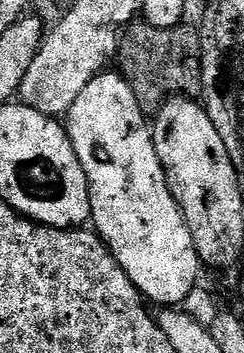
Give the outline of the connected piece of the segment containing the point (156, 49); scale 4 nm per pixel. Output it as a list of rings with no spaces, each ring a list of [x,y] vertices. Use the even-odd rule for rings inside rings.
[[[134,21],[124,28],[115,56],[119,74],[131,85],[142,111],[156,113],[168,99],[197,97],[201,93],[201,32],[182,21],[176,27],[156,27]]]

